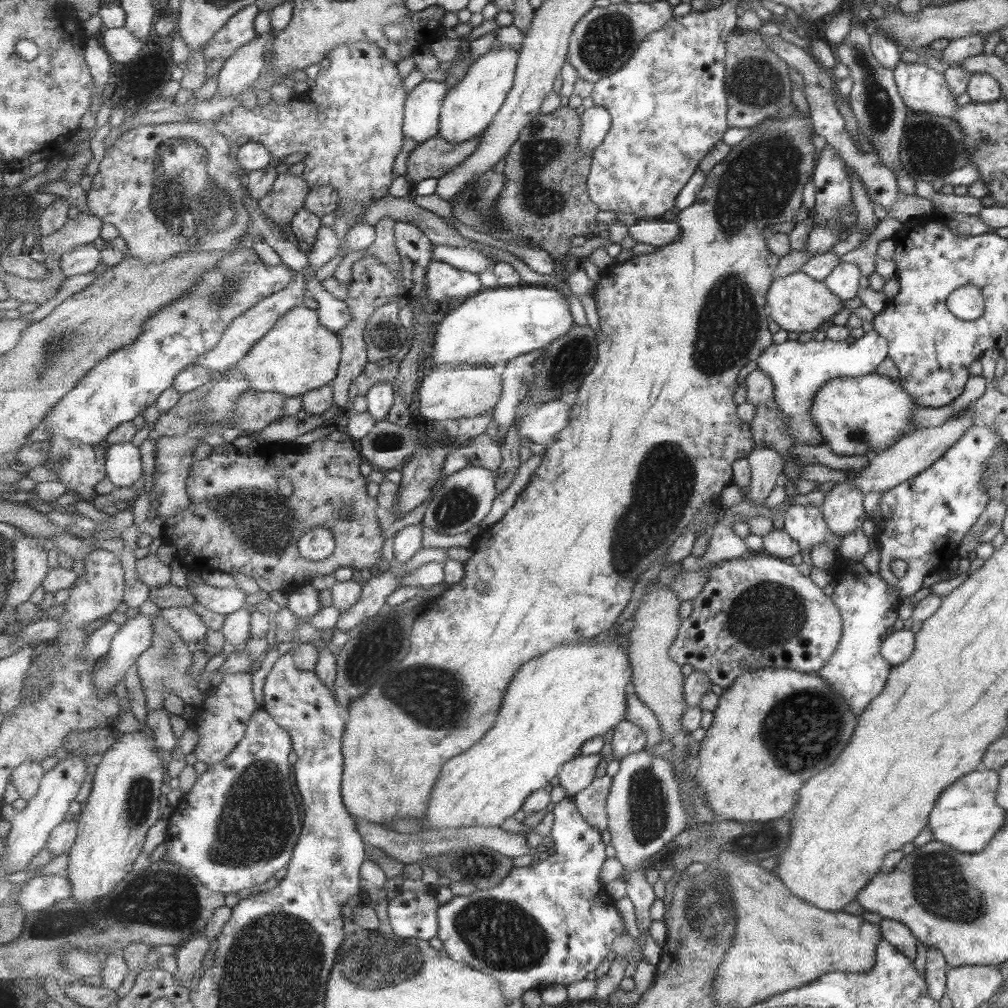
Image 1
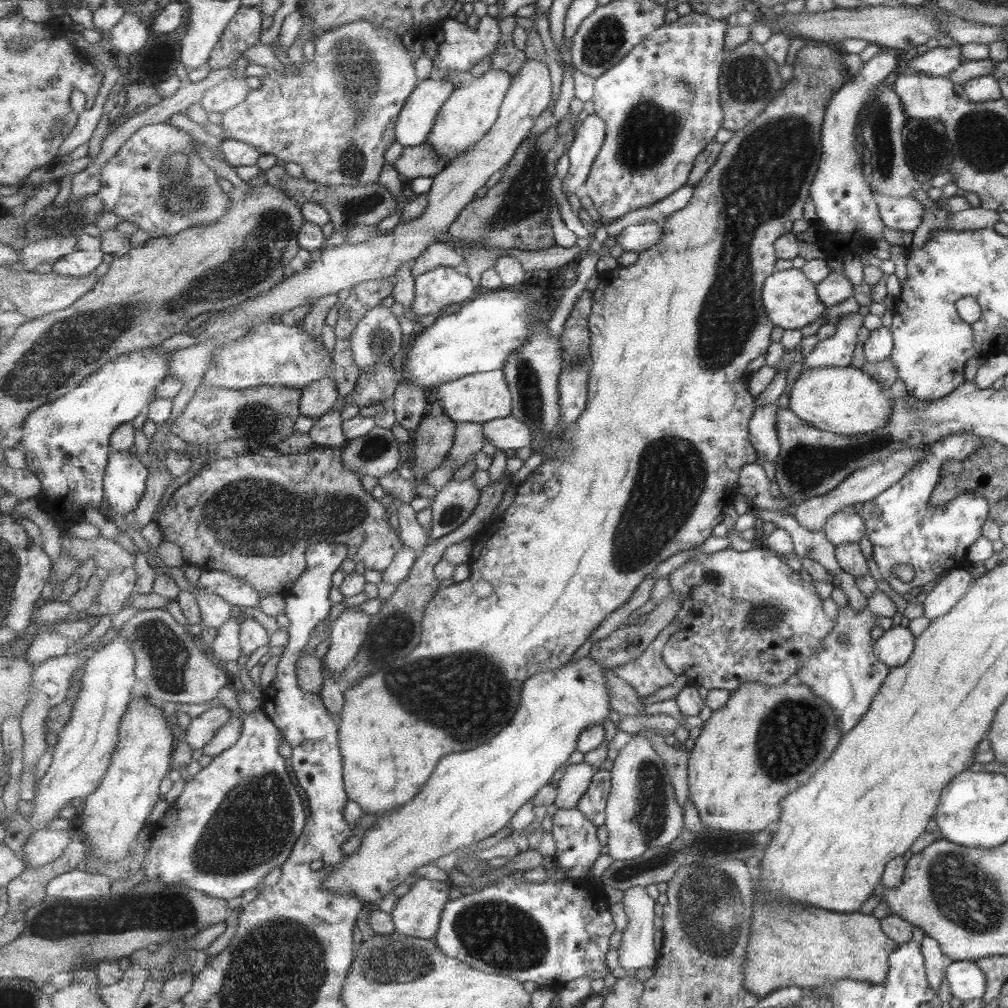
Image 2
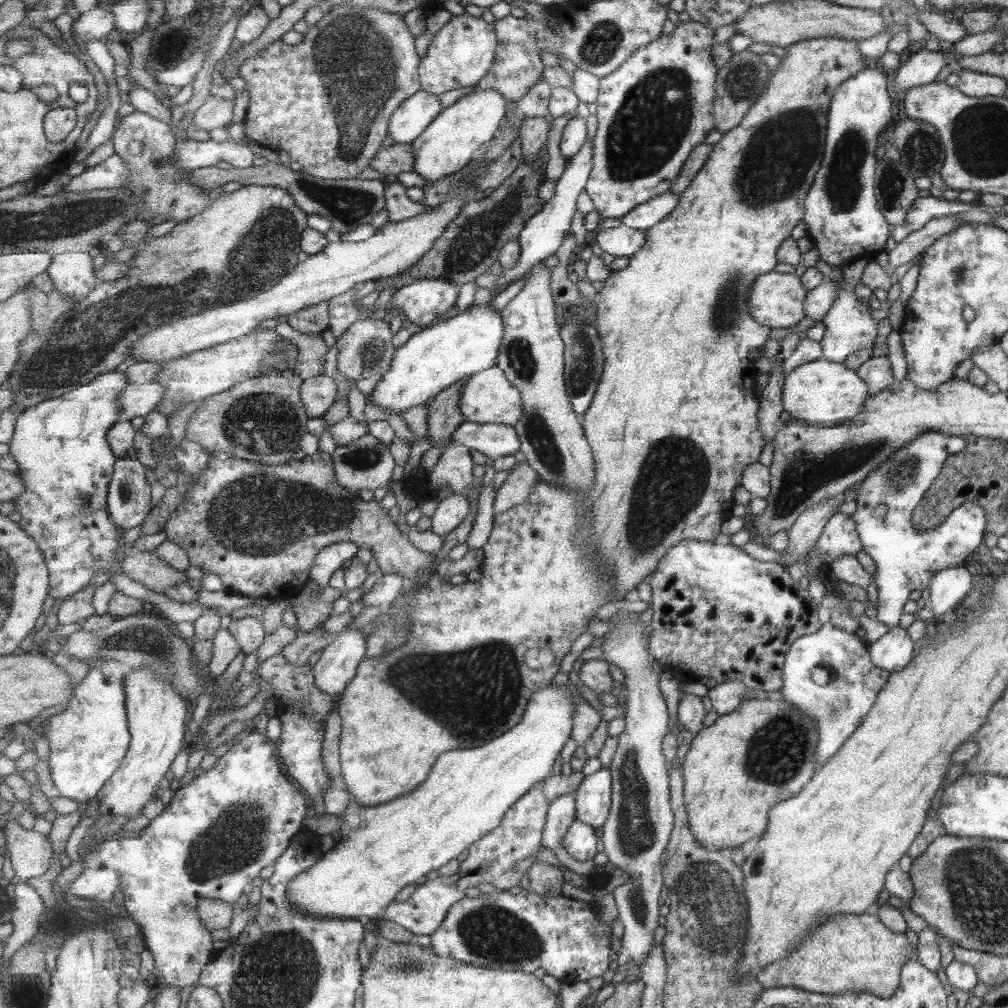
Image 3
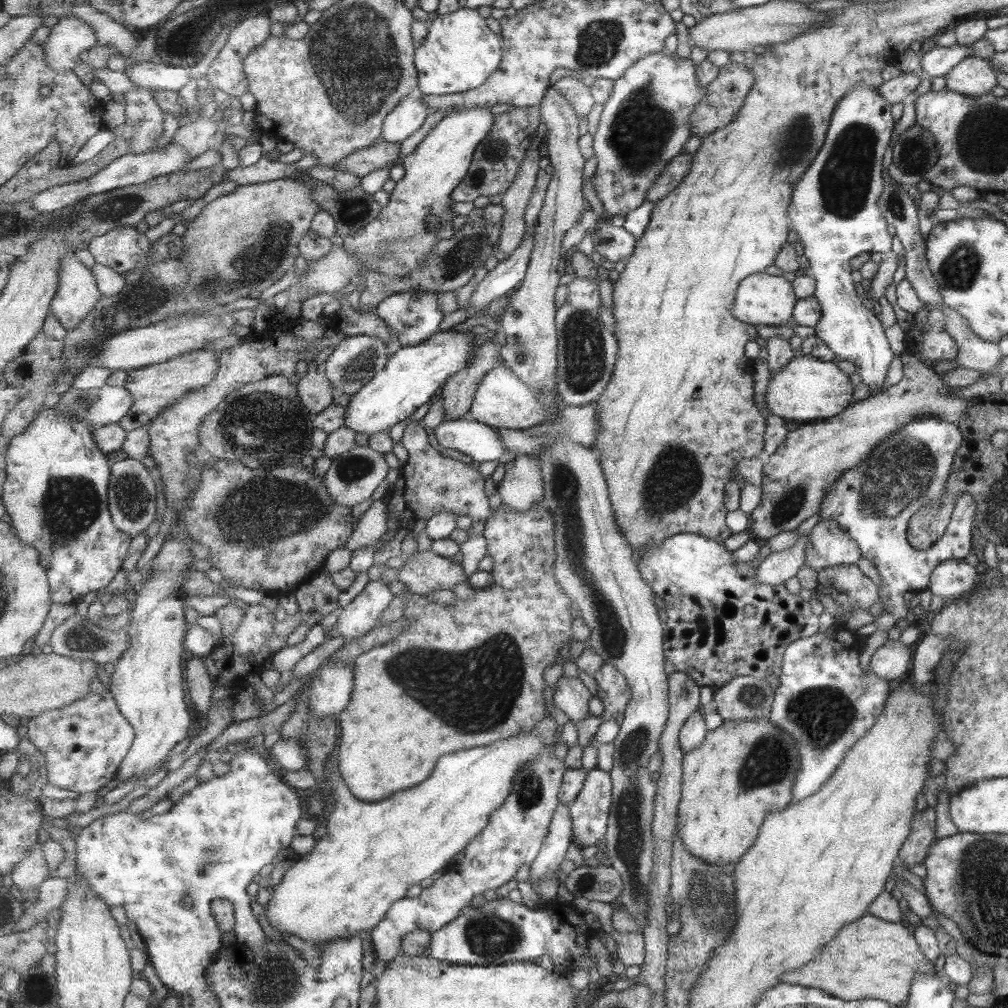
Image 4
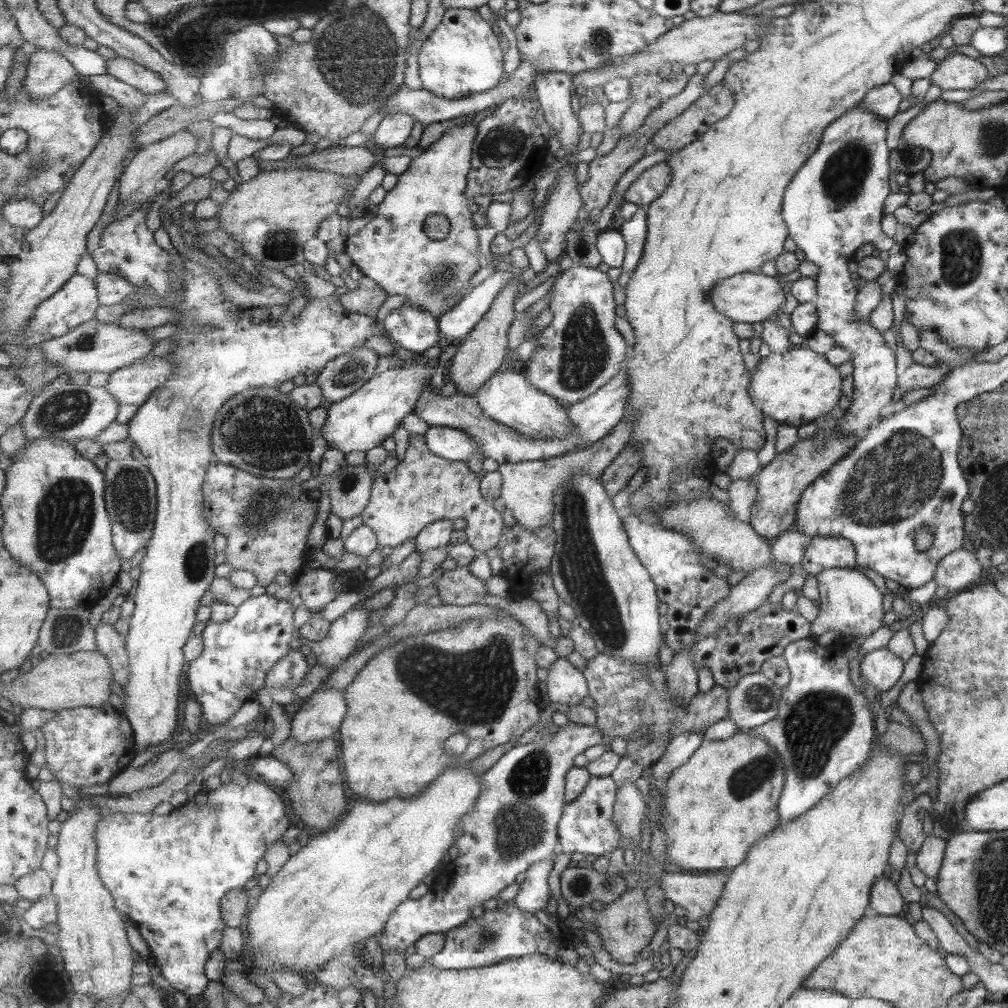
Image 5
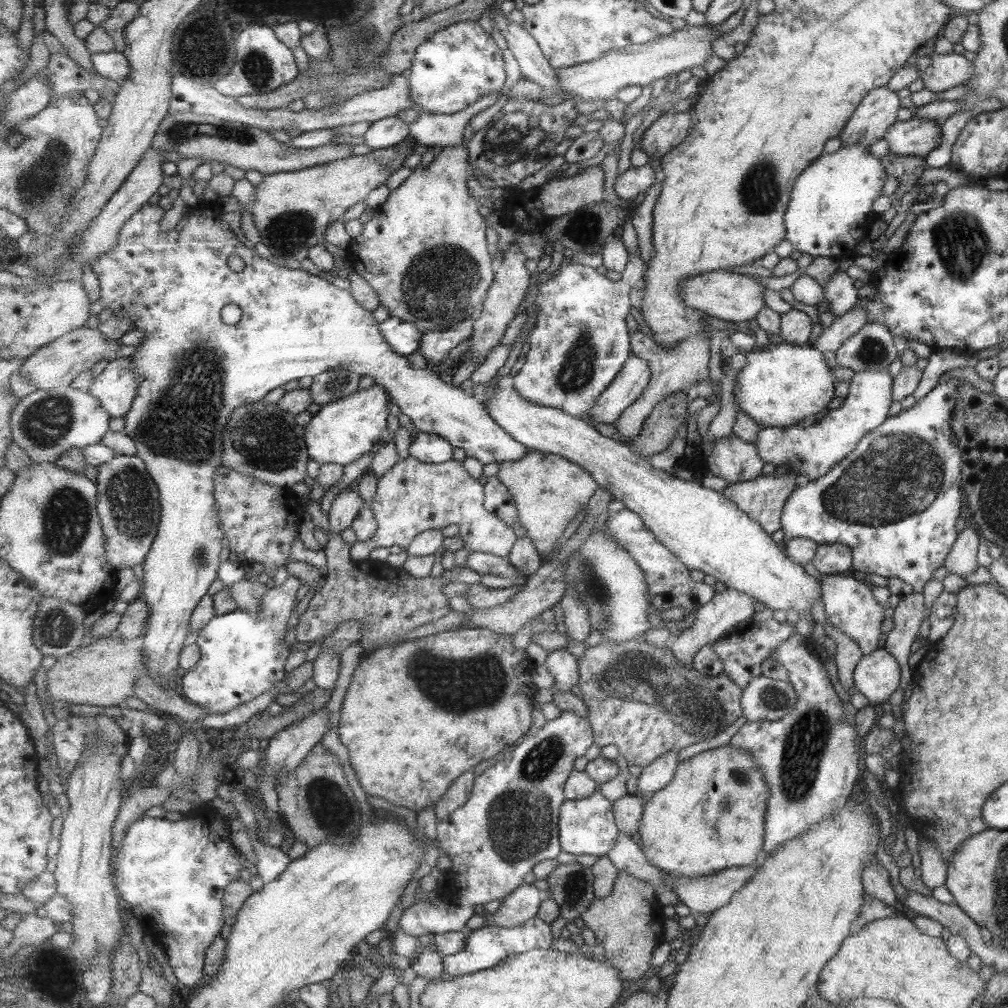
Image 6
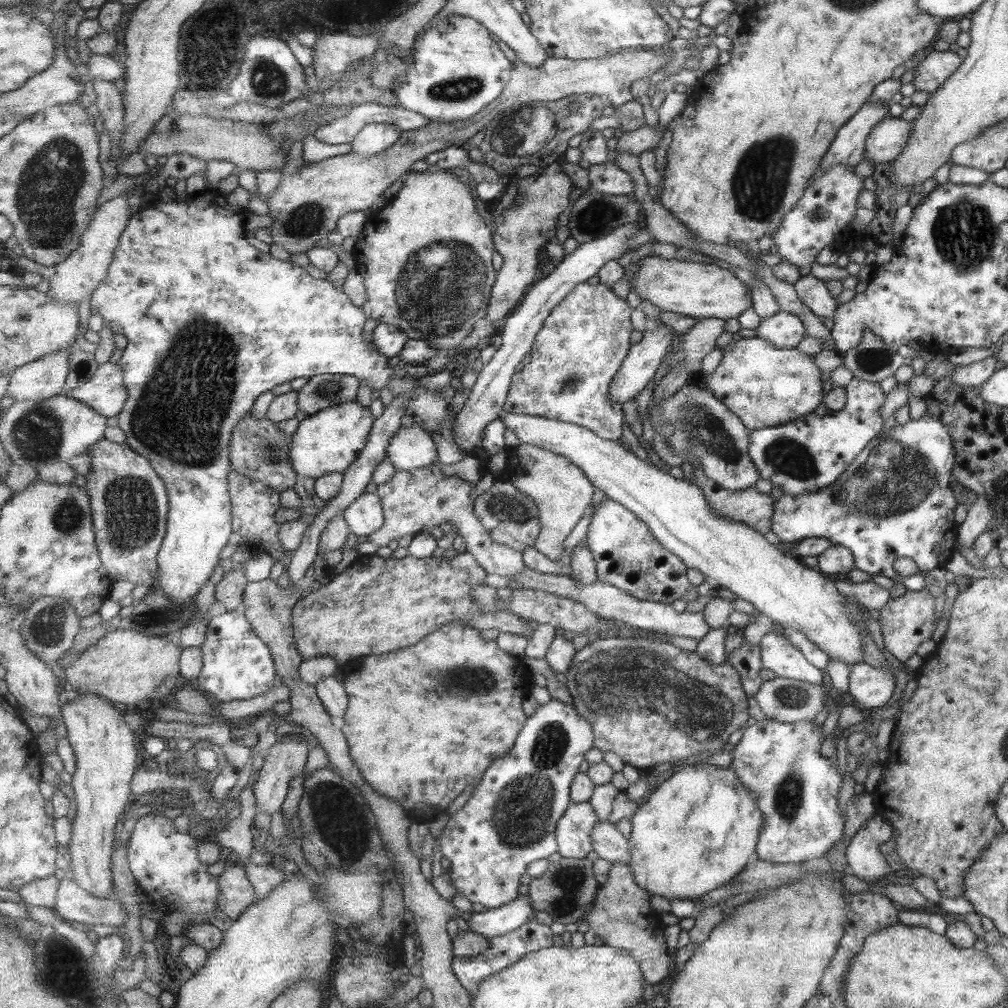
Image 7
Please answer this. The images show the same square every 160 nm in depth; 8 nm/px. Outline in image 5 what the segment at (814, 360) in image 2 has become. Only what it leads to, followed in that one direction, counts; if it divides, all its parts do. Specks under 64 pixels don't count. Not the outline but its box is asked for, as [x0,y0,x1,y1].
[782,104,895,435]

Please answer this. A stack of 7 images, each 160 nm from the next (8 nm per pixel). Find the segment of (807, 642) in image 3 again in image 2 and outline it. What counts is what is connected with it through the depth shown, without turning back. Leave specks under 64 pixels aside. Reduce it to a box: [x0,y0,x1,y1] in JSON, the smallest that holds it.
[792,604,890,734]

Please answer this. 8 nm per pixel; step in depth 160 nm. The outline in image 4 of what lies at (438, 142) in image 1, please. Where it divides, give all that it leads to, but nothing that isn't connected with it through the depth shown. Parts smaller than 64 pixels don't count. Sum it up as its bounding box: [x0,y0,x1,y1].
[337,140,403,178]

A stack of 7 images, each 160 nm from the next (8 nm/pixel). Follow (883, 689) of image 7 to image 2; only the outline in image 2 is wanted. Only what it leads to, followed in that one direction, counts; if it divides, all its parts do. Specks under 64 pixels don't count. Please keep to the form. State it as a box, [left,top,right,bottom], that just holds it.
[874,624,913,668]

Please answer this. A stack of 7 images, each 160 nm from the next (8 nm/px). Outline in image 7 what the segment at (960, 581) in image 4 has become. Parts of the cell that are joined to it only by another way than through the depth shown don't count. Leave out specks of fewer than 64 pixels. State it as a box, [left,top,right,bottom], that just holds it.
[957,497,993,552]

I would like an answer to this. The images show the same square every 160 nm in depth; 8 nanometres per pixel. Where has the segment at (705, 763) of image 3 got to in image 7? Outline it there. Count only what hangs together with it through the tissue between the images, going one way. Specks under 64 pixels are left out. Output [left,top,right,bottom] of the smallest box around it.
[630,764,762,901]

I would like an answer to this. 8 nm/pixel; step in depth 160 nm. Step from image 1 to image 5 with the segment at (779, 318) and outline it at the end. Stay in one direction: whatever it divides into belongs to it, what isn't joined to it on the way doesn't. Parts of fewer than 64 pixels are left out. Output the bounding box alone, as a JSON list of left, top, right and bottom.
[711,272,785,324]

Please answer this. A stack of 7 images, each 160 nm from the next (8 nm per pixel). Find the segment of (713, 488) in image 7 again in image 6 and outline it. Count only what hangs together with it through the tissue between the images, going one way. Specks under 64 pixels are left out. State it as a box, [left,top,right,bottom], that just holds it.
[721,472,799,533]

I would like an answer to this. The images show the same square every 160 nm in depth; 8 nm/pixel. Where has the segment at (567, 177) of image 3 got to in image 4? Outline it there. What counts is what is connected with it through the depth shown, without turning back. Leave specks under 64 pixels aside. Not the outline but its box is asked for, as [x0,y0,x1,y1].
[466,223,538,313]

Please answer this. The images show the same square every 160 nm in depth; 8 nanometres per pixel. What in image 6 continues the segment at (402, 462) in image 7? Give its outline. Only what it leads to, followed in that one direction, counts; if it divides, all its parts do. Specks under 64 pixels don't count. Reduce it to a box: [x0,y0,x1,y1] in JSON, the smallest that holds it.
[408,431,455,464]

